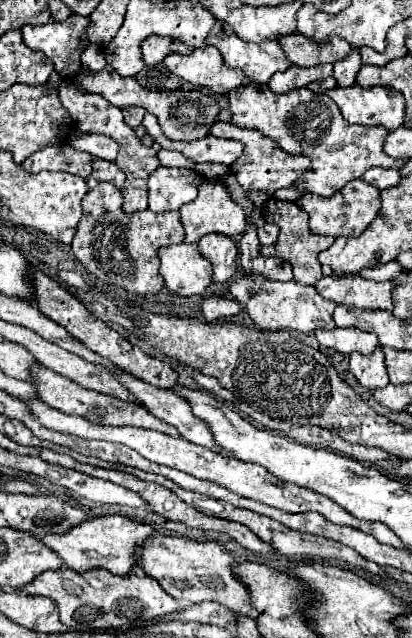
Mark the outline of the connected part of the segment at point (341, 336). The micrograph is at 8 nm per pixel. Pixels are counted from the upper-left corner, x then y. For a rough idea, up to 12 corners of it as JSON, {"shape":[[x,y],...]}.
{"shape":[[356,328],[318,330],[316,340],[340,354],[372,354],[380,344]]}

